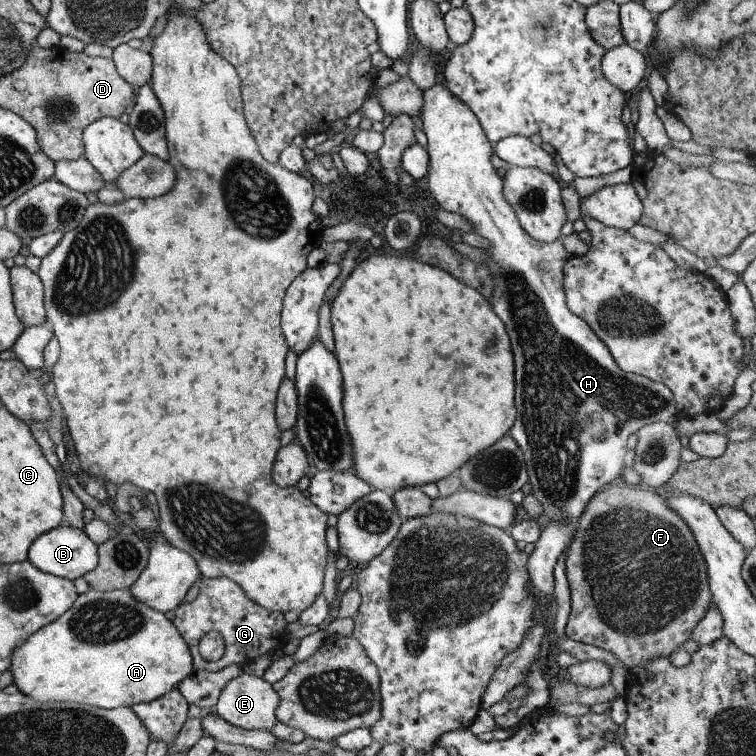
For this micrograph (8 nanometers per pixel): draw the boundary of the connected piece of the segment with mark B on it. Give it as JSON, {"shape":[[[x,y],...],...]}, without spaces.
{"shape":[[[63,523],[60,526],[54,527],[53,530],[41,534],[29,546],[26,560],[31,562],[41,572],[75,581],[78,577],[83,577],[87,572],[93,570],[97,565],[98,558],[96,546],[89,540],[84,530],[72,528]]]}

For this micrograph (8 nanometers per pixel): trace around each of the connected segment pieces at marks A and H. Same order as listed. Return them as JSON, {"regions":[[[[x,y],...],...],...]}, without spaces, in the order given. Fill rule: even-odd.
{"regions":[[[[89,589],[79,594],[61,616],[17,646],[11,654],[8,670],[13,678],[12,685],[17,686],[17,690],[21,690],[31,700],[69,701],[99,709],[117,709],[138,703],[147,704],[155,698],[161,698],[165,692],[177,688],[194,669],[187,642],[161,612],[135,600],[128,589],[110,592]]],[[[436,81],[434,86],[427,88],[427,90],[421,90],[421,114],[419,114],[421,123],[423,126],[422,132],[427,139],[427,153],[428,153],[428,164],[427,173],[425,177],[427,178],[427,190],[431,196],[437,202],[437,206],[441,210],[447,210],[447,212],[453,212],[455,216],[459,214],[461,218],[465,218],[465,222],[471,224],[471,232],[474,234],[487,239],[489,242],[488,248],[481,248],[485,253],[487,259],[481,262],[489,274],[491,274],[491,296],[489,296],[490,308],[493,313],[503,322],[507,334],[509,334],[509,344],[511,344],[511,352],[513,352],[513,362],[514,362],[514,406],[516,411],[516,418],[511,428],[509,428],[508,434],[511,436],[512,440],[519,446],[521,453],[523,454],[523,462],[525,462],[525,472],[527,472],[527,483],[531,486],[531,494],[542,507],[542,513],[539,518],[540,523],[549,524],[549,522],[559,522],[559,520],[565,520],[567,524],[576,524],[578,522],[579,516],[583,513],[587,502],[599,492],[609,486],[611,483],[615,483],[621,480],[621,474],[623,474],[624,468],[624,458],[627,454],[626,451],[626,441],[627,436],[639,431],[639,428],[646,426],[648,423],[655,422],[665,422],[665,424],[673,425],[678,419],[675,410],[675,402],[673,401],[670,391],[665,385],[651,381],[640,375],[633,375],[631,373],[625,374],[619,368],[617,364],[613,362],[607,348],[602,344],[601,341],[597,339],[597,336],[589,329],[589,326],[573,314],[569,313],[565,306],[565,296],[563,290],[563,274],[562,267],[567,261],[568,254],[562,246],[560,239],[551,243],[541,243],[537,240],[530,238],[523,228],[519,225],[517,221],[517,216],[513,212],[511,204],[505,200],[503,196],[503,178],[498,176],[495,172],[495,168],[490,163],[490,156],[493,153],[493,145],[487,140],[487,136],[483,134],[483,130],[475,118],[475,114],[469,110],[457,96],[454,96],[447,90],[447,86],[444,83]],[[585,420],[587,420],[587,440],[591,440],[593,444],[597,444],[597,436],[599,436],[599,428],[603,430],[603,444],[607,448],[607,454],[605,456],[585,456],[583,454],[583,444],[585,444]]]]}

